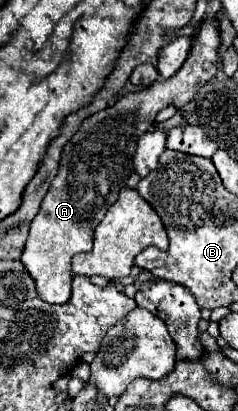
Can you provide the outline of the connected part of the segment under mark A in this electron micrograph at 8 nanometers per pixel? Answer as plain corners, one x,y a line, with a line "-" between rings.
214,18
200,26
200,34
192,42
192,50
182,68
168,80
156,80
150,88
122,96
114,106
92,114
70,138
62,150
60,168
42,200
42,208
30,224
30,236
22,252
22,264
36,284
38,296
48,304
66,304
70,300
72,264
70,258
78,252
90,250
94,228
100,224
108,206
118,198
120,186
134,172
134,152
138,138
154,124
156,114
174,104
186,106
192,96
218,70
218,24

